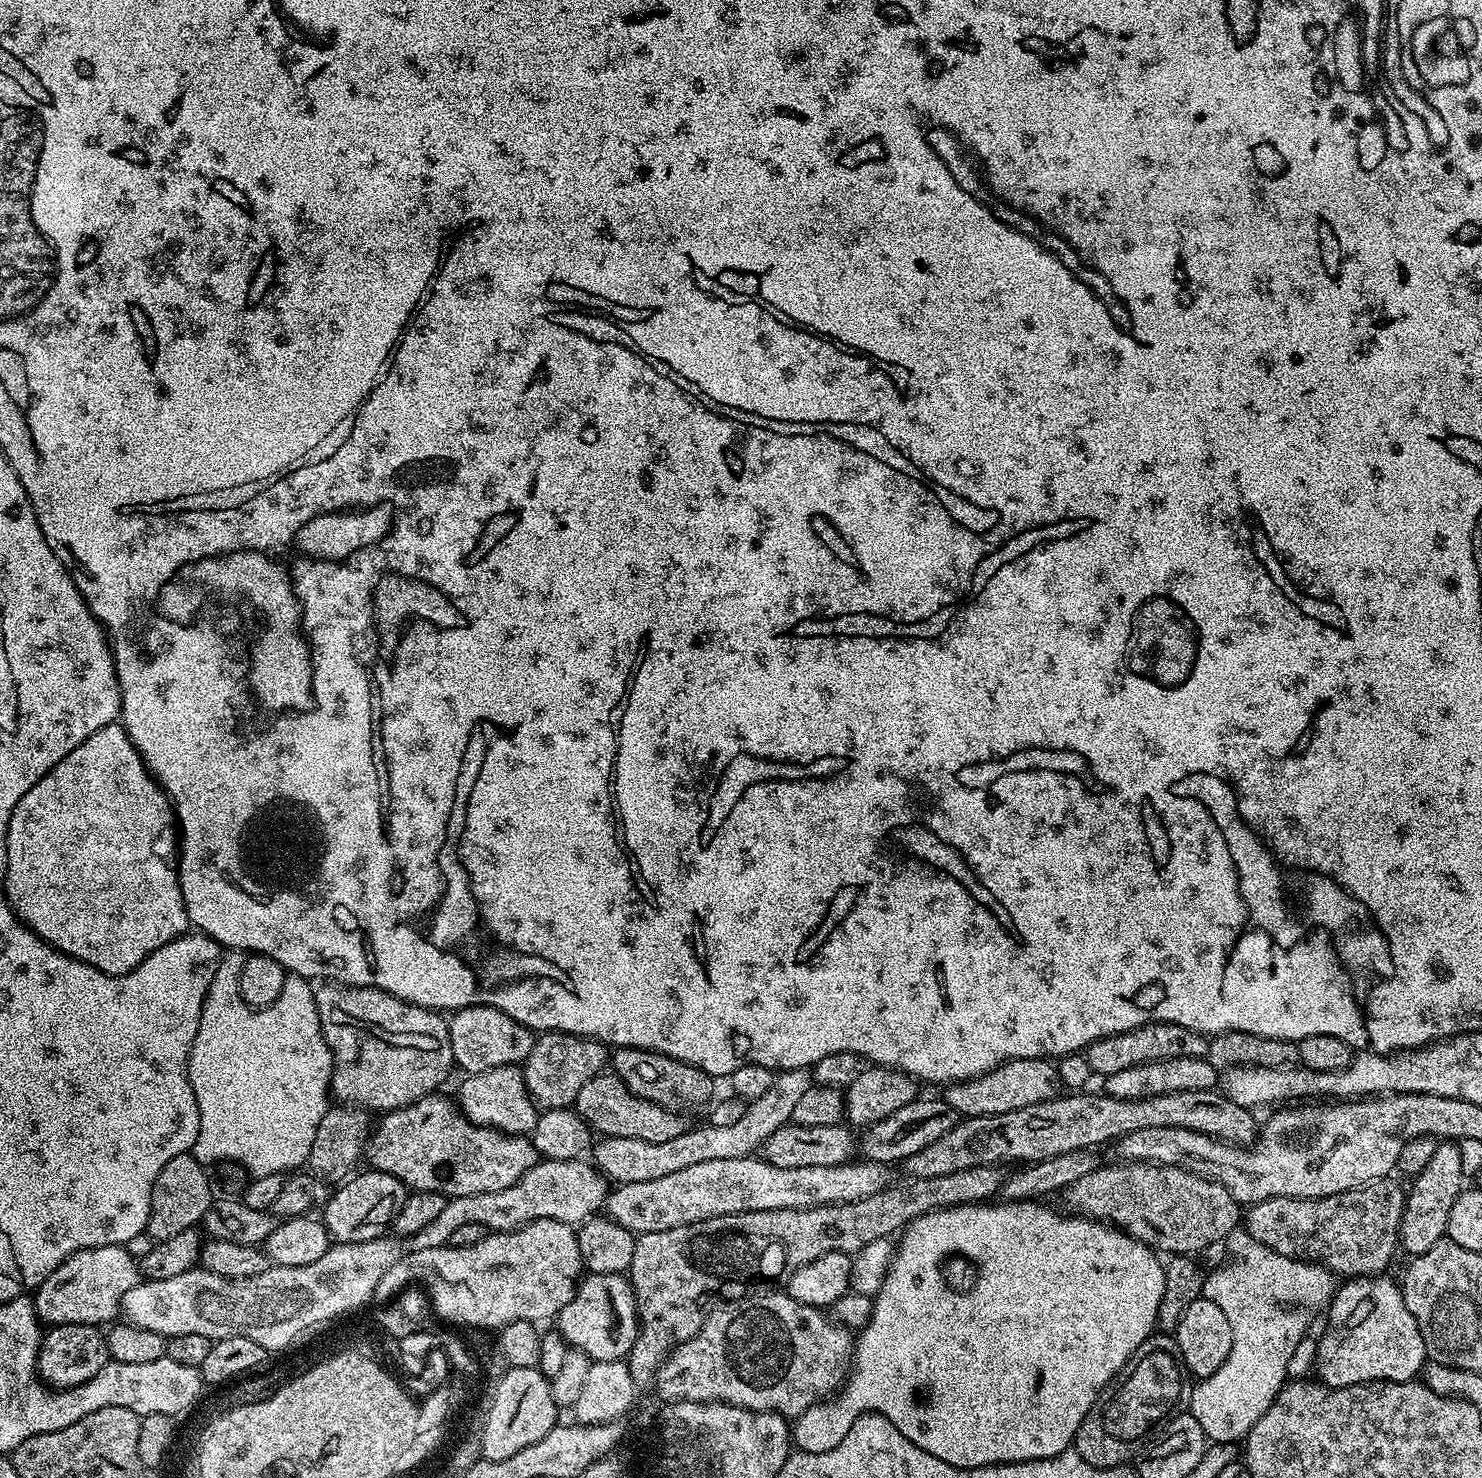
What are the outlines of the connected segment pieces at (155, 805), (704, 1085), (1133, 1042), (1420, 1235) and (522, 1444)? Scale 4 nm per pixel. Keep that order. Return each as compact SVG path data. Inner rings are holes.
M119 722L102 726L102 730L94 730L94 734L86 738L86 742L74 746L74 750L70 750L70 754L66 754L62 762L55 764L41 780L30 786L30 790L26 790L26 794L22 794L18 806L14 806L14 814L10 814L6 830L6 862L8 865L2 873L2 892L8 897L8 905L16 913L16 918L59 952L65 952L67 956L86 962L107 976L125 976L127 972L138 967L147 956L154 954L154 950L174 942L189 931L188 915L180 889L178 825L176 814L172 811L172 801L148 771L134 742L130 742L124 725Z
M618 1048L611 1053L610 1068L631 1092L638 1094L638 1098L646 1098L663 1108L688 1110L684 1108L696 1108L704 1103L707 1105L717 1095L717 1081L713 1077L660 1052L647 1052L641 1048Z
M1150 1023L1133 1032L1123 1032L1094 1042L1087 1050L1088 1065L1097 1077L1118 1074L1130 1070L1130 1066L1145 1064L1146 1061L1167 1060L1170 1057L1202 1057L1209 1052L1209 1039L1177 1023Z
M1437 1143L1434 1154L1430 1154L1430 1162L1411 1181L1412 1189L1407 1189L1404 1198L1404 1213L1400 1223L1399 1247L1408 1251L1409 1257L1421 1256L1434 1246L1434 1242L1445 1239L1450 1222L1450 1210L1454 1210L1454 1202L1458 1194L1466 1187L1466 1177L1462 1170L1462 1154L1459 1143Z
M539 1367L534 1368L508 1368L505 1376L496 1384L496 1393L492 1396L492 1405L488 1408L488 1413L484 1416L484 1429L478 1437L479 1451L483 1459L502 1462L502 1458L510 1458L513 1454L518 1454L518 1450L526 1450L526 1446L534 1446L538 1438L546 1438L550 1430L558 1423L558 1405L549 1377L543 1376Z

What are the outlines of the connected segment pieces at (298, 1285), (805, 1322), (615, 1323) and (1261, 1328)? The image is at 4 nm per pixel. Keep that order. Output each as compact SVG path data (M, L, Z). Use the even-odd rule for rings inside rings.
M381 1234L372 1241L353 1244L333 1243L326 1254L310 1262L310 1266L269 1266L264 1273L241 1280L223 1277L201 1266L174 1278L144 1280L124 1296L122 1316L127 1323L142 1326L142 1330L154 1330L154 1334L162 1334L165 1338L178 1334L202 1334L215 1342L231 1336L251 1336L254 1342L258 1342L258 1346L272 1354L280 1354L283 1348L290 1347L292 1340L298 1339L303 1332L319 1324L327 1325L332 1322L327 1320L344 1316L362 1307L368 1299L373 1299L382 1274L386 1274L386 1270L390 1270L390 1266L394 1266L394 1262L402 1255L401 1241L389 1236Z
M787 1291L768 1292L763 1294L749 1294L741 1300L726 1300L717 1303L717 1308L712 1313L703 1317L702 1330L694 1334L694 1338L681 1340L676 1347L669 1352L668 1357L660 1363L656 1371L654 1389L664 1402L673 1400L689 1400L690 1402L710 1402L718 1400L725 1404L733 1404L739 1408L746 1408L750 1412L776 1412L785 1418L795 1418L804 1413L807 1408L819 1404L821 1400L831 1397L843 1385L849 1371L852 1353L854 1351L854 1336L846 1327L836 1323L831 1315L825 1314L821 1309L811 1308L805 1304L799 1304L794 1298L790 1298Z
M588 1274L576 1285L576 1292L562 1306L555 1317L555 1327L569 1345L577 1352L584 1352L593 1362L598 1360L624 1360L632 1351L636 1335L640 1332L640 1320L636 1317L636 1296L632 1293L632 1282L624 1274Z
M1237 1230L1228 1235L1226 1247L1232 1251L1232 1261L1224 1264L1221 1268L1216 1268L1213 1272L1209 1271L1204 1277L1203 1299L1214 1302L1214 1306L1218 1306L1218 1310L1222 1310L1222 1314L1226 1314L1226 1322L1230 1322L1230 1330L1232 1331L1232 1345L1230 1346L1230 1354L1226 1358L1226 1362L1222 1362L1222 1366L1218 1370L1214 1370L1212 1376L1203 1377L1199 1381L1200 1384L1191 1389L1187 1411L1198 1422L1198 1426L1202 1426L1205 1437L1213 1445L1216 1446L1232 1446L1237 1442L1243 1441L1247 1437L1248 1431L1254 1426L1254 1422L1258 1422L1258 1418L1262 1418L1262 1414L1266 1414L1266 1410L1270 1410L1270 1406L1276 1401L1276 1395L1284 1388L1286 1381L1289 1379L1288 1367L1290 1366L1290 1358L1294 1358L1294 1349L1298 1347L1298 1342L1302 1342L1302 1338L1309 1331L1308 1328L1308 1312L1304 1308L1320 1308L1331 1301L1337 1287L1337 1281L1334 1279L1333 1273L1329 1272L1323 1264L1309 1262L1306 1260L1292 1260L1289 1256L1278 1254L1274 1250L1270 1250L1266 1246L1262 1246L1252 1237L1247 1230Z

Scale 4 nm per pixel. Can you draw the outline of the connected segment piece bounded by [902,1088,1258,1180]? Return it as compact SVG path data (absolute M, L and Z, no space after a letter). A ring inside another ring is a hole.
M1182 1090L1138 1100L1118 1099L1102 1092L1090 1093L1066 1094L1009 1114L965 1117L933 1145L909 1156L902 1166L911 1179L921 1180L978 1165L1031 1164L1072 1150L1098 1148L1100 1144L1114 1142L1134 1130L1150 1130L1150 1126L1194 1130L1237 1146L1251 1144L1258 1135L1258 1120L1256 1124L1252 1117L1255 1115L1238 1106L1238 1102L1230 1102L1220 1090Z

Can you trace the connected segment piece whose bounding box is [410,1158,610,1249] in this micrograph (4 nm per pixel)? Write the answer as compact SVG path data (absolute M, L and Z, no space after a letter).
M541 1159L506 1190L451 1197L430 1226L422 1226L422 1230L410 1237L410 1244L413 1249L443 1248L451 1241L454 1230L467 1224L477 1224L493 1232L513 1232L535 1220L557 1220L579 1226L605 1207L609 1191L610 1184L604 1173L587 1159Z

